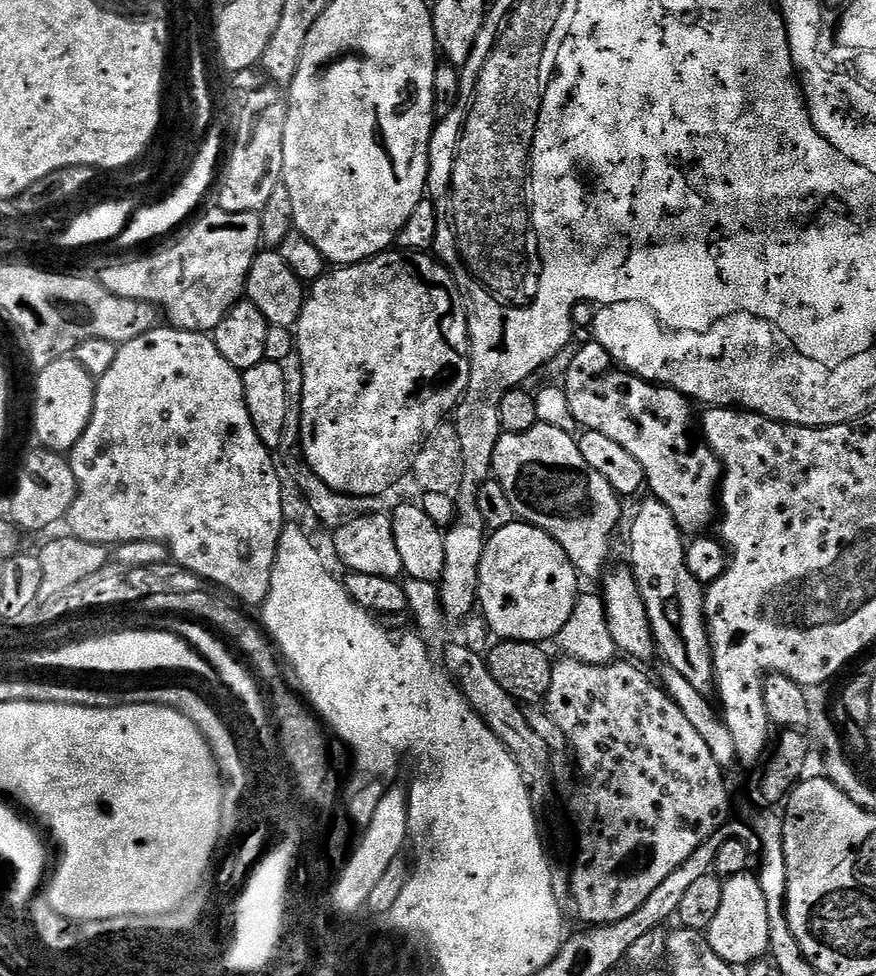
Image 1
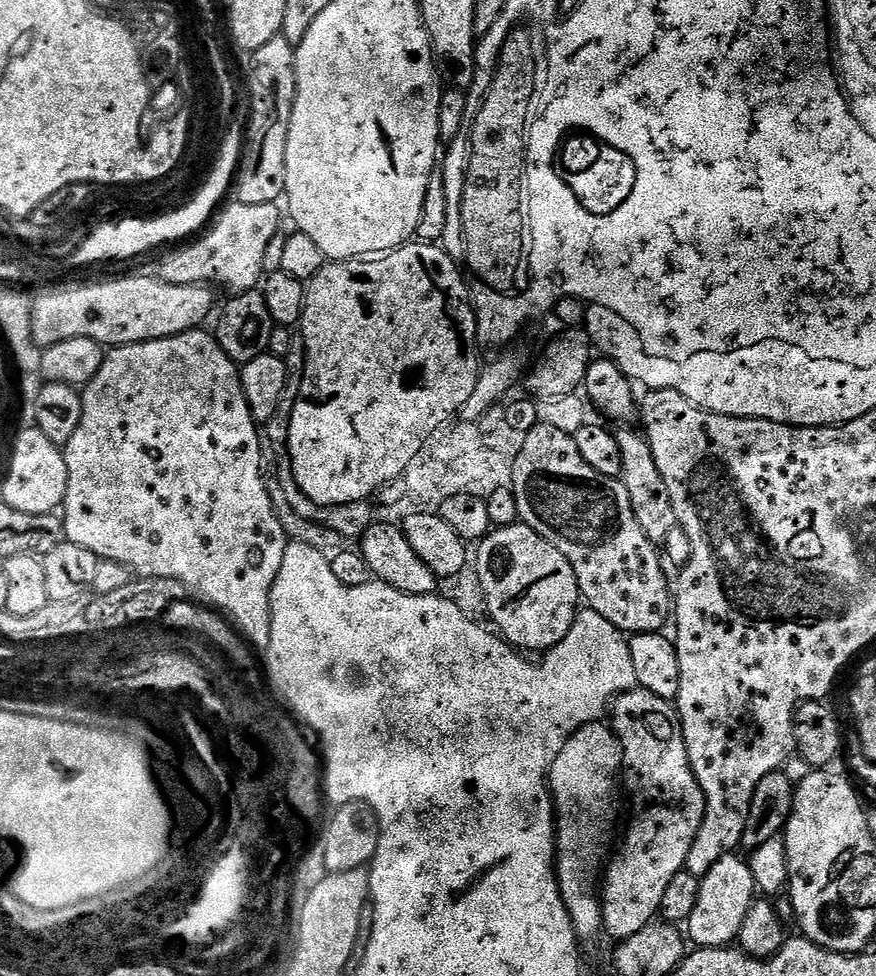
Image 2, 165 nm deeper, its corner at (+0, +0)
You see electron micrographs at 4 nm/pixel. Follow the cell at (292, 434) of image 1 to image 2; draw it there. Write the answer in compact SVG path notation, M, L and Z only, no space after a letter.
M298 330L293 331L290 338L289 353L285 356L285 364L287 366L286 389L283 390L281 401L278 402L278 410L274 412L273 418L266 422L266 430L264 429L267 441L269 438L275 456L274 464L276 466L278 488L287 506L300 519L306 522L314 521L338 536L353 536L353 538L358 538L363 535L363 531L366 527L365 524L371 523L375 517L373 516L373 505L368 502L358 501L339 504L334 507L322 507L320 504L311 502L310 498L306 498L300 491L297 480L294 478L292 463L288 459L287 443L289 438L290 418L293 416L294 406L296 405L297 398L300 396L302 378L305 374L305 338Z

